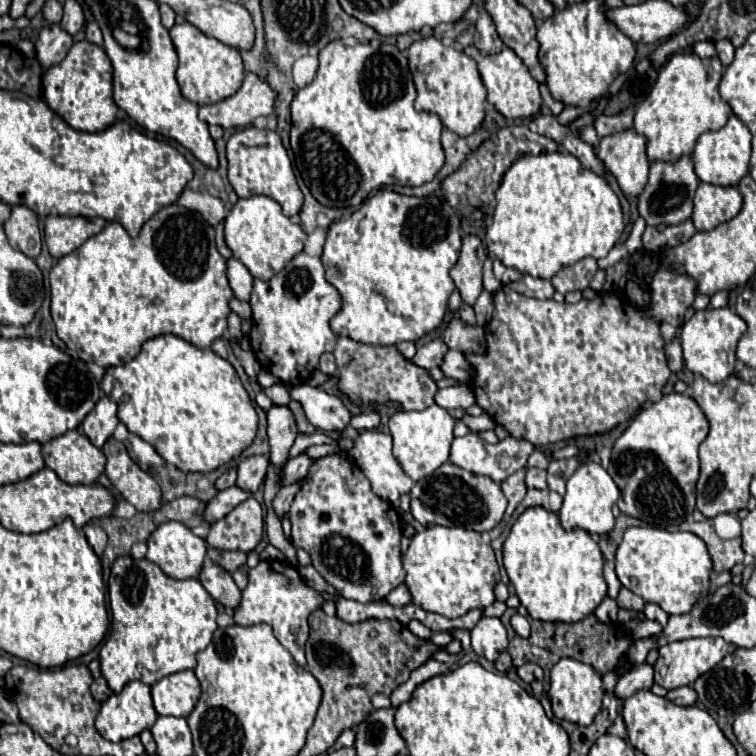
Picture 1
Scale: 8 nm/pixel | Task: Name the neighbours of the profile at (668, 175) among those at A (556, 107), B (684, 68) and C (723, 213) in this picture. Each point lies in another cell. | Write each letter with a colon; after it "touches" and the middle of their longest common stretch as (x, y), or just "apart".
A: apart
B: touches (672, 160)
C: touches (693, 200)

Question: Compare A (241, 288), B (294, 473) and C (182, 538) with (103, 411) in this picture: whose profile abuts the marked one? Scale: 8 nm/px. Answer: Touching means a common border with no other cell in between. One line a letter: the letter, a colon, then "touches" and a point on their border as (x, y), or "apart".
A: apart
B: apart
C: apart

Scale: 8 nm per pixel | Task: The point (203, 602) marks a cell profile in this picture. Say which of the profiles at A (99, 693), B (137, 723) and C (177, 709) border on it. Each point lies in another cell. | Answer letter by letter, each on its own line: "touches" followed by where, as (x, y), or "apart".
A: touches (107, 684)
B: touches (133, 681)
C: touches (171, 673)

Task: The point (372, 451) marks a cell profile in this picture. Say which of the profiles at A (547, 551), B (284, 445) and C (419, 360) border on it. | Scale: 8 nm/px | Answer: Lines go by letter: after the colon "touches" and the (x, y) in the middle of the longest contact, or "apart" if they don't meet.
A: apart
B: apart
C: apart

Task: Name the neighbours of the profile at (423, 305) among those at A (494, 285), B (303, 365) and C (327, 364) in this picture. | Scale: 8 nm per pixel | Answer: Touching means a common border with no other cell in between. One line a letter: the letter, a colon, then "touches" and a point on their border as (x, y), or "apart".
A: apart
B: touches (338, 293)
C: apart

